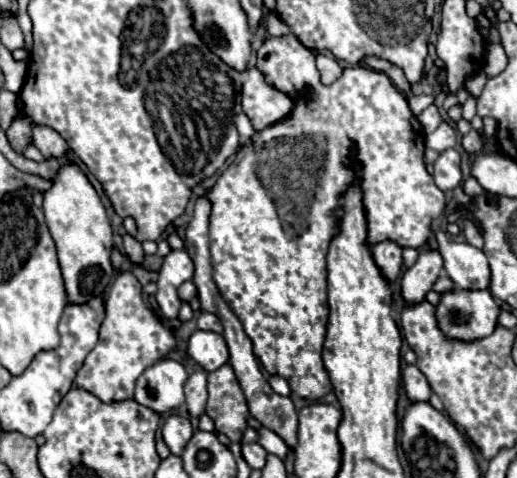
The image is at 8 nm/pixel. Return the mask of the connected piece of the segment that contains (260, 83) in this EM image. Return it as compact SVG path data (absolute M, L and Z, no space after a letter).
M257 67L247 69L247 77L241 89L241 105L243 113L257 131L287 117L293 109L293 105L283 105L283 93L269 87Z

